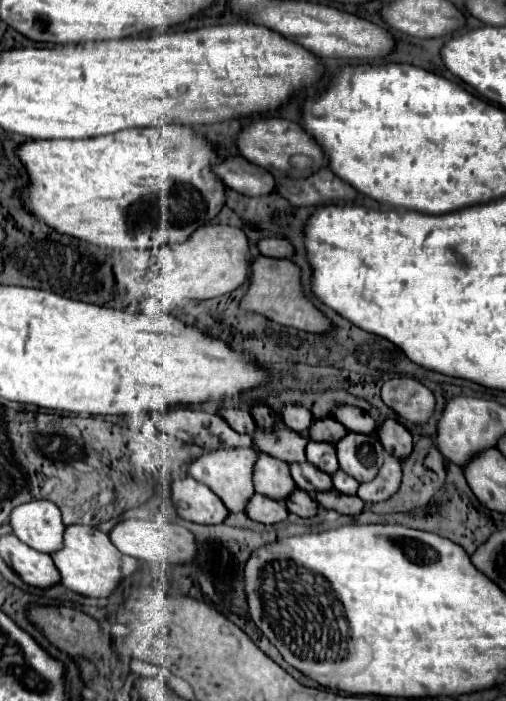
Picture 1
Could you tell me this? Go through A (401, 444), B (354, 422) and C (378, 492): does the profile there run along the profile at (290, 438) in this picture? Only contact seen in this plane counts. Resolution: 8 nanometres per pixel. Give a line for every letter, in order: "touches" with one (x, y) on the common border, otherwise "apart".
A: apart
B: apart
C: apart

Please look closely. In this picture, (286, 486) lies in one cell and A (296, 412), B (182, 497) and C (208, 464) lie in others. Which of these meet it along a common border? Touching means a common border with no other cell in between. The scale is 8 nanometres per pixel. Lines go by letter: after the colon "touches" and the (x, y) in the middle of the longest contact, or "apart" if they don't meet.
A: apart
B: apart
C: touches (252, 473)

